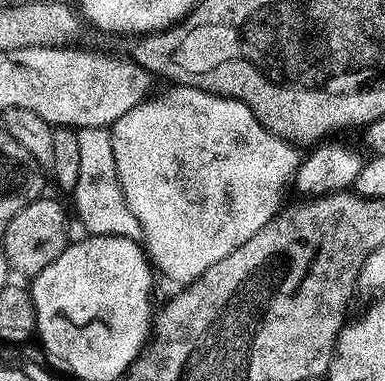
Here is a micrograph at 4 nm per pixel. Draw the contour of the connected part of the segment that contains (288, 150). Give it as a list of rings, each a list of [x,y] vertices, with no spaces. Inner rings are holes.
[[[175,85],[162,100],[156,98],[141,103],[132,112],[124,112],[120,120],[116,120],[114,125],[109,127],[110,139],[112,140],[112,156],[116,156],[116,172],[120,180],[120,188],[124,192],[124,200],[128,200],[128,208],[132,208],[132,216],[140,220],[142,229],[141,241],[144,243],[144,249],[152,263],[153,269],[159,275],[163,274],[166,278],[171,278],[174,282],[180,284],[189,284],[195,282],[205,270],[212,268],[224,256],[228,256],[240,244],[252,240],[260,228],[264,228],[269,222],[273,221],[279,213],[278,205],[282,202],[282,193],[286,186],[291,185],[295,172],[298,170],[300,154],[297,154],[295,147],[291,143],[285,142],[283,138],[278,138],[248,108],[246,102],[241,102],[235,98],[221,98],[218,94],[209,94],[203,90],[197,90],[191,86]]]

